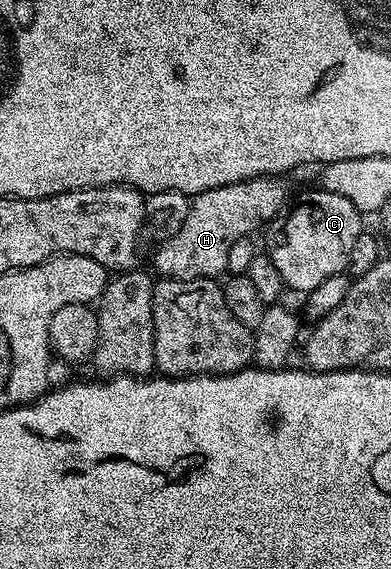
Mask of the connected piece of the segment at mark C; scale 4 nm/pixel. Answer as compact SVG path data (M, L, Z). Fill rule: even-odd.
M322 189L314 190L305 192L295 204L292 202L286 208L285 214L276 215L266 228L266 231L268 230L267 248L265 248L267 258L273 261L284 284L290 290L292 287L293 290L302 291L302 293L317 289L327 278L340 274L346 268L349 249L361 233L361 227L359 227L361 212L355 208L353 201L345 201L345 197L337 193L329 193Z

